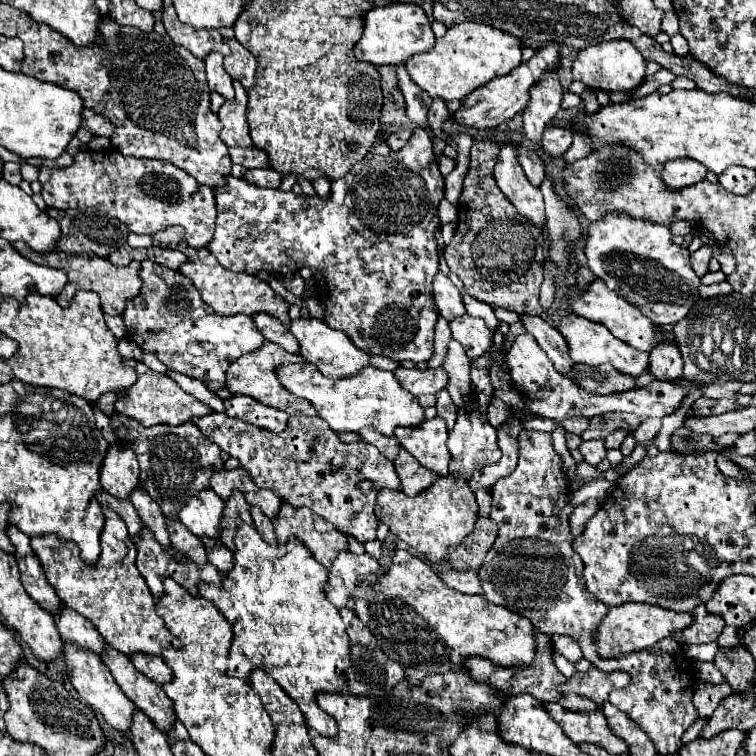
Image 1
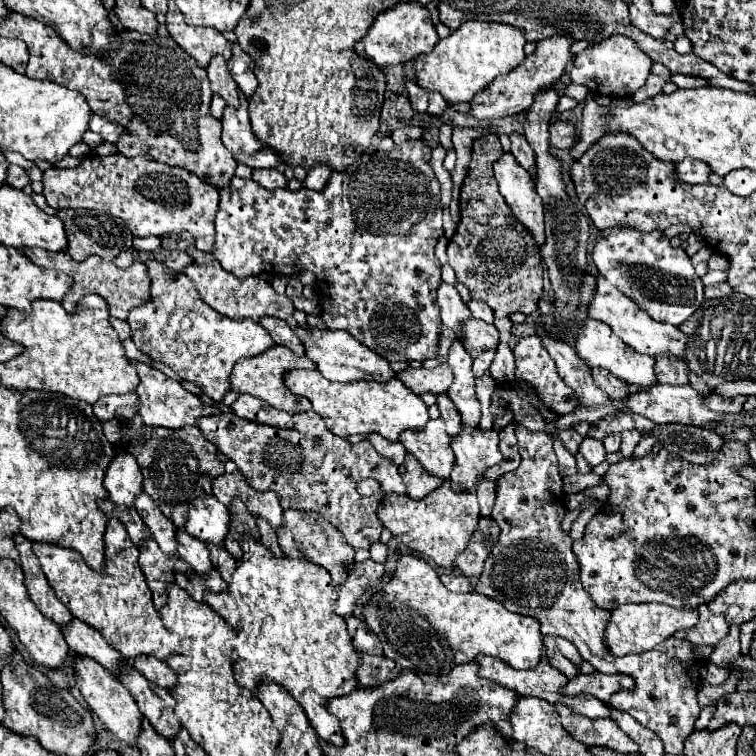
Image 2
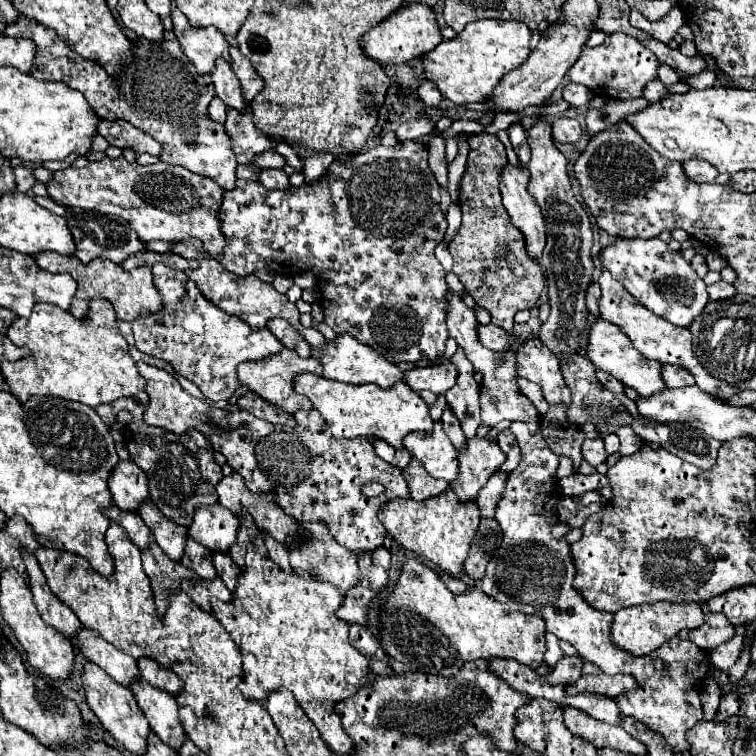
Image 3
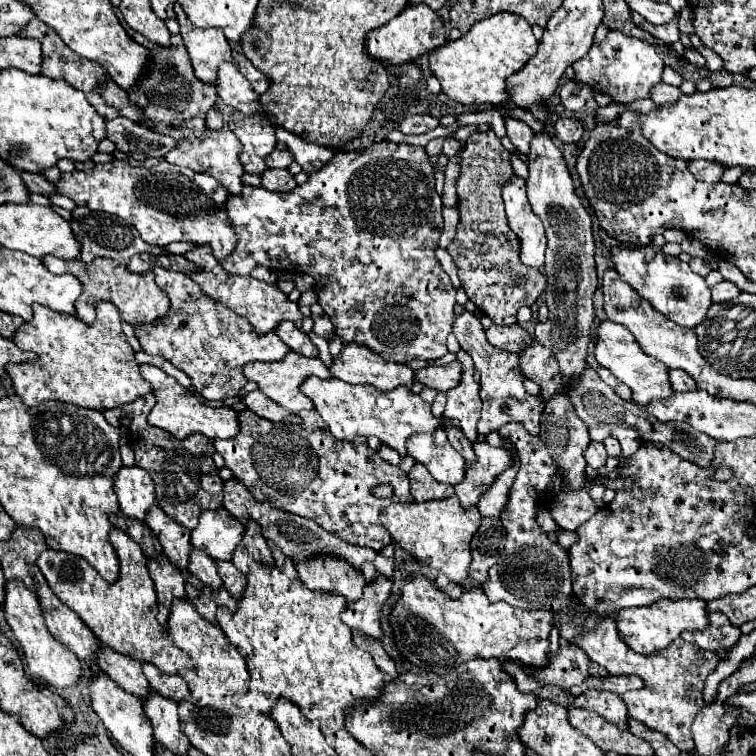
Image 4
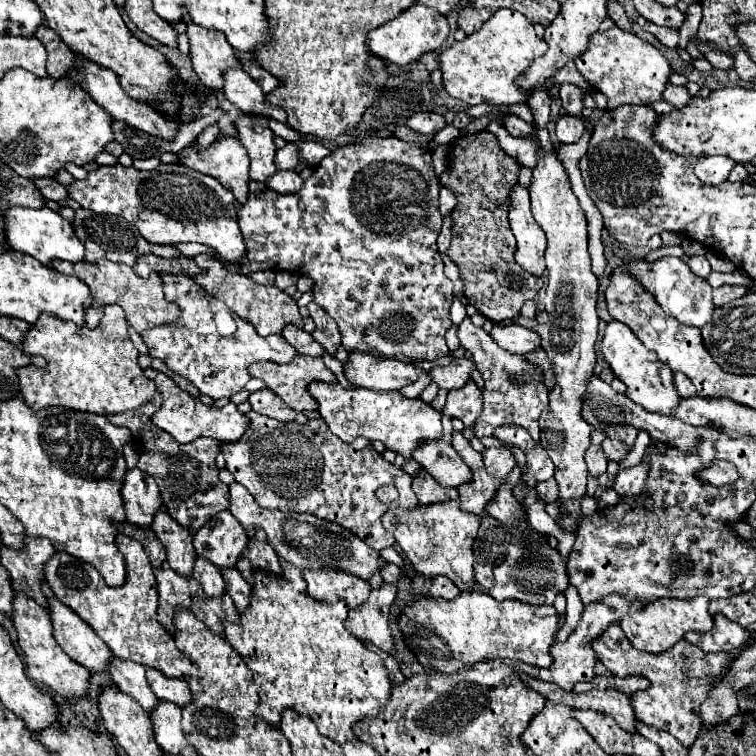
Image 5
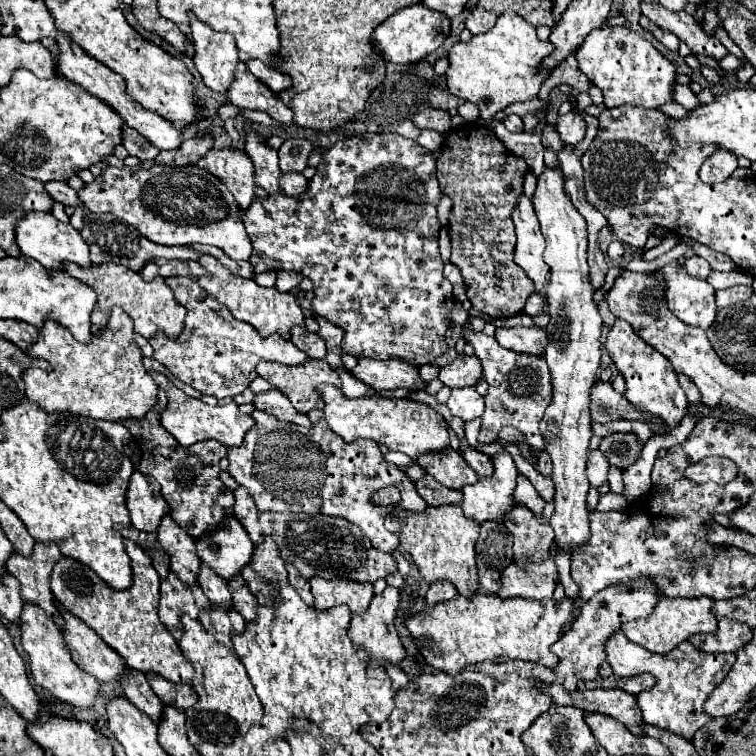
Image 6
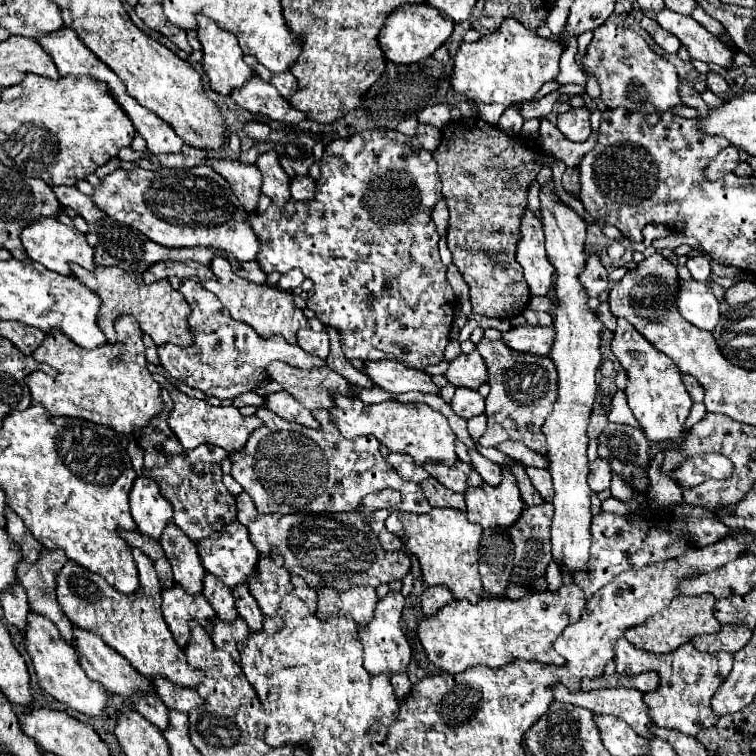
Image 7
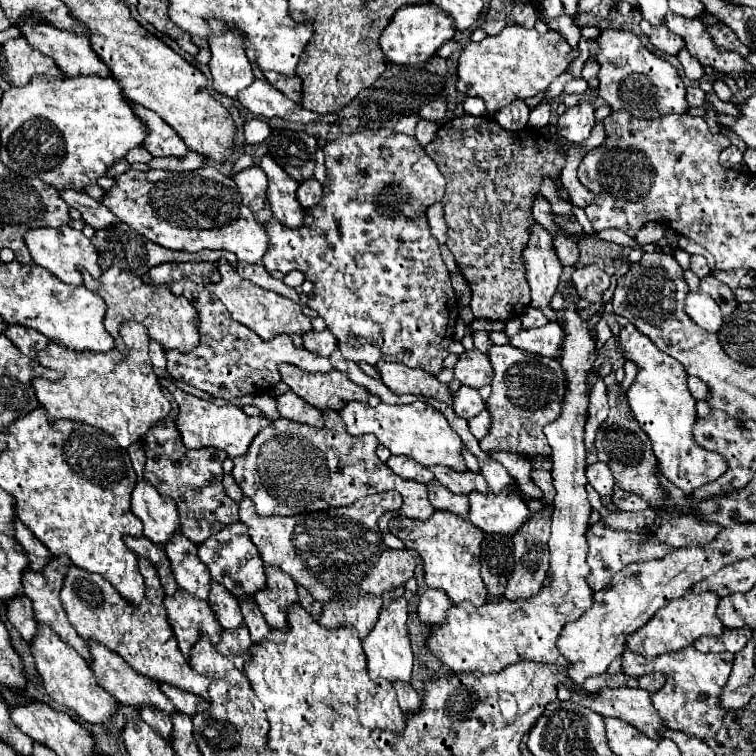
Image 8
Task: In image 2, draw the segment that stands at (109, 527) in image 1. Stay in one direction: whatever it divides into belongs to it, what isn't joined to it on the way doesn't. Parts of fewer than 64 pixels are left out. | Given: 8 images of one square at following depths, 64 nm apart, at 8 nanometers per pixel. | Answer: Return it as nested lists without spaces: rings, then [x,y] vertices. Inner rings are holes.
[[[116,518],[108,520],[106,528],[106,570],[94,572],[86,566],[84,558],[76,550],[60,548],[54,544],[34,542],[32,550],[40,560],[42,572],[48,578],[58,600],[82,622],[96,628],[110,646],[114,646],[124,658],[154,656],[166,660],[170,654],[178,654],[170,642],[168,632],[152,606],[152,590],[138,566],[138,546],[126,538],[126,528]]]

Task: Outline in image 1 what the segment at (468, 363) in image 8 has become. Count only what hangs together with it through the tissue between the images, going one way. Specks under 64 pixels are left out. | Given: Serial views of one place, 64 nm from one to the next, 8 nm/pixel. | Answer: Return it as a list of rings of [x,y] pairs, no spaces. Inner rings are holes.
[[[398,368],[394,372],[394,376],[398,378],[398,382],[416,398],[422,394],[436,394],[438,390],[446,388],[446,370],[440,368]]]

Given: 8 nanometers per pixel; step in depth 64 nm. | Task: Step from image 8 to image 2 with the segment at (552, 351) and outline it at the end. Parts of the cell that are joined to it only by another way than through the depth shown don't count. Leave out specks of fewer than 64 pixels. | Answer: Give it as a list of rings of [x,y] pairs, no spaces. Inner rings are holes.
[[[470,318],[464,322],[464,348],[470,356],[478,356],[484,350],[494,350],[500,344],[500,332],[494,324]]]

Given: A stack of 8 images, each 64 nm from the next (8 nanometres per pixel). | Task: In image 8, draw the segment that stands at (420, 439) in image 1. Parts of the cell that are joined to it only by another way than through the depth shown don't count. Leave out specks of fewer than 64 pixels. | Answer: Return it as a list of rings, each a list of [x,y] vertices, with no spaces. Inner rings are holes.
[[[432,466],[430,470],[434,472],[438,482],[442,482],[448,490],[456,494],[470,494],[472,490],[478,490],[482,494],[490,492],[490,488],[486,486],[486,480],[480,474],[474,474],[474,472],[458,474],[456,470],[450,470],[448,466]]]

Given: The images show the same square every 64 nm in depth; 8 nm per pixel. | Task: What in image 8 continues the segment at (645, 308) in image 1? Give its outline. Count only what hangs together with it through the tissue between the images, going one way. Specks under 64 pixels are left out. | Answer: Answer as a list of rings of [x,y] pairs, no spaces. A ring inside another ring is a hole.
[[[690,290],[686,298],[686,314],[708,332],[718,332],[722,328],[722,312],[720,306],[702,290]]]

